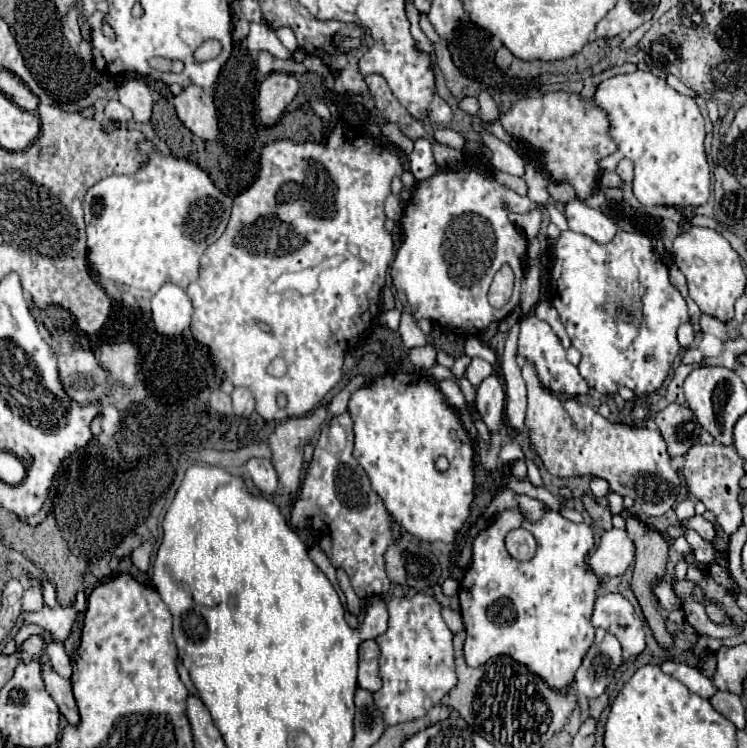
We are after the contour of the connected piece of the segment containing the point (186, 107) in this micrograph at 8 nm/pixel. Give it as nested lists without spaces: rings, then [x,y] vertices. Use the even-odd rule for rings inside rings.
[[[190,83],[180,95],[174,97],[174,109],[180,121],[200,139],[212,141],[218,135],[218,119],[212,95],[202,87]]]

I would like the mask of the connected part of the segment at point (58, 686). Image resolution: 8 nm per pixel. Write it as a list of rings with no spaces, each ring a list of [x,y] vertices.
[[[44,665],[44,683],[46,683],[46,689],[52,695],[52,699],[58,703],[60,713],[66,717],[66,721],[70,725],[76,727],[80,723],[80,713],[78,713],[78,707],[76,707],[76,701],[72,695],[70,679],[60,677],[52,667]]]

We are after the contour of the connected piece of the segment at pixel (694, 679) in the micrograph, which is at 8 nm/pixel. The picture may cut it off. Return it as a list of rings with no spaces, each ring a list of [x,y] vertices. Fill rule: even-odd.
[[[664,661],[664,673],[676,677],[678,681],[682,681],[690,691],[698,693],[704,699],[710,699],[718,693],[716,685],[712,683],[710,677],[706,677],[700,669],[690,667],[688,663],[678,663],[678,661]]]

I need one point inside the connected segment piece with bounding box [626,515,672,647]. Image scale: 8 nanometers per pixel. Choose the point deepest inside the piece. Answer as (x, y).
(651, 550)

